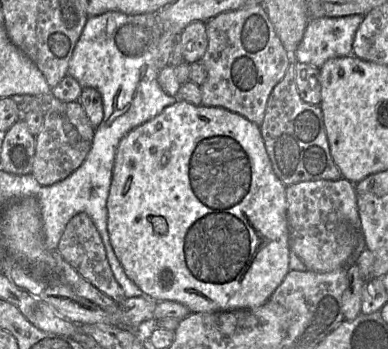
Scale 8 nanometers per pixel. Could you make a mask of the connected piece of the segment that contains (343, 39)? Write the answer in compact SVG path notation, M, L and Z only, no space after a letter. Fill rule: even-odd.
M364 16L311 18L292 60L320 69L329 59L352 55L354 37Z

